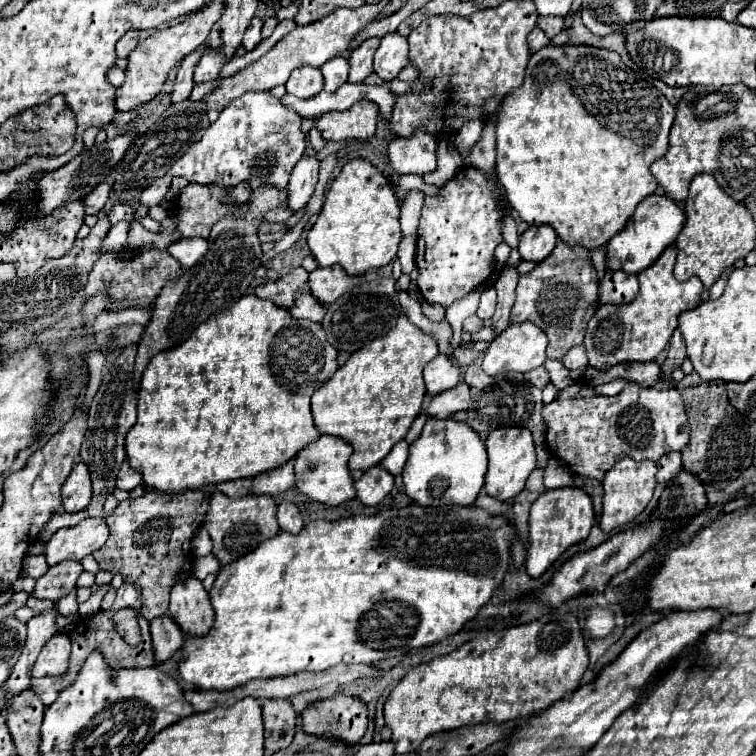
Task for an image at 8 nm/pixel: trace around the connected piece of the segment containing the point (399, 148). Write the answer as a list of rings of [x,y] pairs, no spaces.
[[[415,129],[411,137],[391,137],[389,141],[389,161],[397,173],[417,173],[425,175],[435,169],[437,139],[425,129]]]

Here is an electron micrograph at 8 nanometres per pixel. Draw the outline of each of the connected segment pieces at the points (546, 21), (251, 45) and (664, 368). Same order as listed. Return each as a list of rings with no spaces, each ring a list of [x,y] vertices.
[[[539,17],[537,19],[537,27],[541,31],[545,31],[547,37],[553,37],[557,33],[561,33],[563,29],[563,19],[561,17]]]
[[[253,17],[251,25],[247,27],[247,31],[243,35],[243,47],[247,51],[253,51],[259,45],[259,41],[261,41],[261,27],[263,27],[263,21],[259,17]]]
[[[673,333],[671,337],[671,349],[667,353],[667,359],[665,363],[661,365],[661,379],[667,379],[667,381],[673,381],[671,373],[685,361],[685,343],[681,341],[681,333]]]

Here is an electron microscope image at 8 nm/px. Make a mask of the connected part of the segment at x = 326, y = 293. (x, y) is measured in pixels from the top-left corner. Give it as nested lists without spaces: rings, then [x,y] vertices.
[[[317,267],[313,273],[309,273],[311,295],[321,305],[331,305],[337,297],[341,297],[341,293],[347,293],[361,281],[363,277],[351,277],[343,273],[341,267]]]

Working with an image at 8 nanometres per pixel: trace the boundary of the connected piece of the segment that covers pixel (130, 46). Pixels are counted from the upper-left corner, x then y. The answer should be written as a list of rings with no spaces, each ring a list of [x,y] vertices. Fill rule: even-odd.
[[[127,31],[119,41],[117,41],[117,57],[127,57],[129,51],[133,51],[139,43],[139,31]]]

